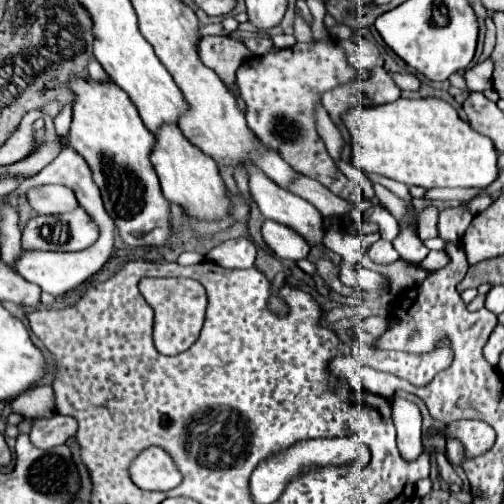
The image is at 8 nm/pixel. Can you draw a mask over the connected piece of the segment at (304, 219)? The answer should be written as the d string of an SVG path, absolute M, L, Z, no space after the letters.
M260 170L250 174L248 186L250 186L250 194L252 194L254 202L258 204L260 212L262 212L266 218L276 220L276 222L286 224L288 228L296 230L298 234L302 234L302 236L306 238L308 244L318 244L318 242L322 242L322 238L324 238L322 216L320 216L320 212L318 212L310 202L306 202L304 198L298 198L296 194L292 194L292 192L288 192L288 190L276 186L276 182L272 182L272 180L270 180L264 172L260 172Z

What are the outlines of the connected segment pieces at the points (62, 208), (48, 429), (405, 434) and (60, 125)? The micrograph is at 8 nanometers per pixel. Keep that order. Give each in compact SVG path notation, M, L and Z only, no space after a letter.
M36 186L26 192L26 200L36 214L62 214L76 208L76 196L64 186Z
M54 414L50 418L30 420L30 422L32 422L30 440L34 446L38 446L42 450L50 450L55 446L64 444L78 430L74 418L60 416L60 414Z
M392 396L392 420L398 430L398 452L404 460L416 460L422 452L422 416L414 402Z
M66 104L60 114L54 118L54 124L56 124L56 134L58 136L68 136L68 128L70 128L70 120L72 120L72 112L70 112L70 104Z

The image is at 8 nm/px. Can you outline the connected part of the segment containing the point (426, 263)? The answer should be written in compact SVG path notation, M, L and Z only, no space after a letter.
M431 250L430 254L422 260L422 262L416 262L416 266L418 268L422 268L422 270L426 270L426 272L432 272L432 270L438 270L438 268L442 268L442 266L446 266L446 262L448 262L448 256L444 254L443 250Z

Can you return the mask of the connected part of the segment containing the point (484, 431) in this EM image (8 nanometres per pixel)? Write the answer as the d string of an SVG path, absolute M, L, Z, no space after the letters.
M460 420L444 428L442 434L444 438L456 436L464 444L466 456L480 456L494 444L494 430L482 420Z

